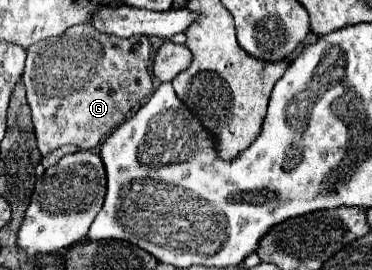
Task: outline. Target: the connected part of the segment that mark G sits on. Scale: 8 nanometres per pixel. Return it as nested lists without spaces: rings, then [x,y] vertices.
[[[86,23],[84,25],[74,25],[70,27],[64,35],[56,37],[56,39],[46,39],[42,43],[36,43],[34,47],[28,47],[28,57],[26,57],[26,71],[24,71],[24,87],[26,87],[26,101],[28,101],[28,107],[30,107],[30,113],[32,113],[32,125],[34,125],[34,135],[36,135],[36,145],[38,145],[38,151],[40,155],[46,155],[62,145],[78,145],[80,149],[96,149],[100,147],[102,139],[106,135],[110,135],[118,125],[122,125],[142,103],[146,103],[146,99],[152,95],[152,75],[148,71],[148,65],[150,65],[150,41],[148,37],[130,37],[130,39],[114,39],[114,35],[102,35],[100,31],[94,31],[94,27],[88,27]]]

